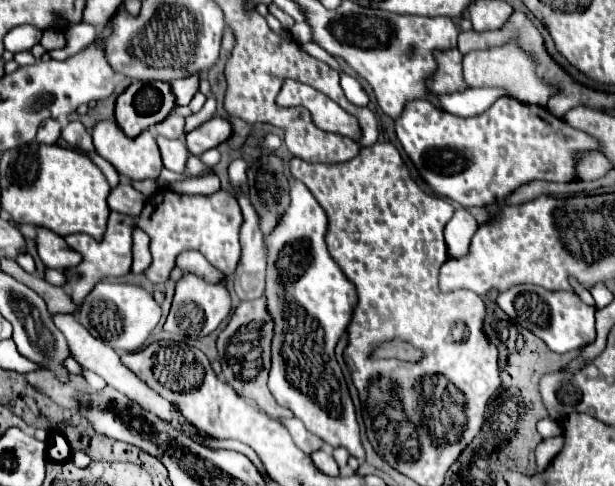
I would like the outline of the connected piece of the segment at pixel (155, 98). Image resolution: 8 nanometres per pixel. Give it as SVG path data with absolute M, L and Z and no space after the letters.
M163 81L131 83L115 101L115 121L127 137L163 121L175 107L171 87Z

